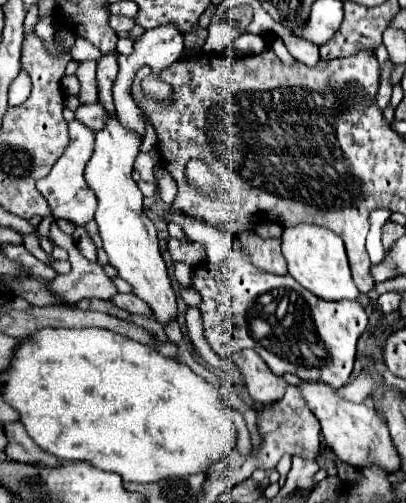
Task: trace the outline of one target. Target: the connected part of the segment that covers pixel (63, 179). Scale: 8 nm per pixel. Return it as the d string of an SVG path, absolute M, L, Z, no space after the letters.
M72 120L68 124L68 138L70 142L66 146L64 156L56 160L48 176L36 181L36 188L46 198L56 219L67 219L77 226L85 226L94 218L96 206L98 206L98 198L94 196L94 192L90 192L84 180L84 169L94 149L95 131L80 124L78 120Z

